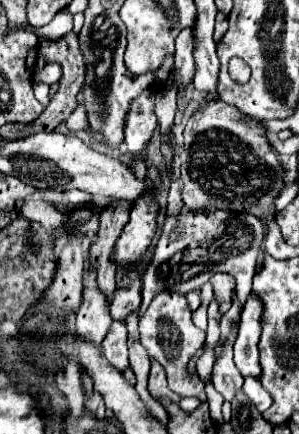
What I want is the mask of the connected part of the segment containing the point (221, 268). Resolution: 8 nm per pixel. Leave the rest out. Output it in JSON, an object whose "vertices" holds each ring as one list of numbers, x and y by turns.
{"vertices":[[183,206,177,214,165,216,161,236,143,274,143,304,141,312,149,306,157,292,167,288,187,294,201,288,213,274,227,272,237,280,237,296,241,308,251,292,255,260,263,242,263,228,259,218,251,212,227,212,227,208,199,208,199,212]]}

